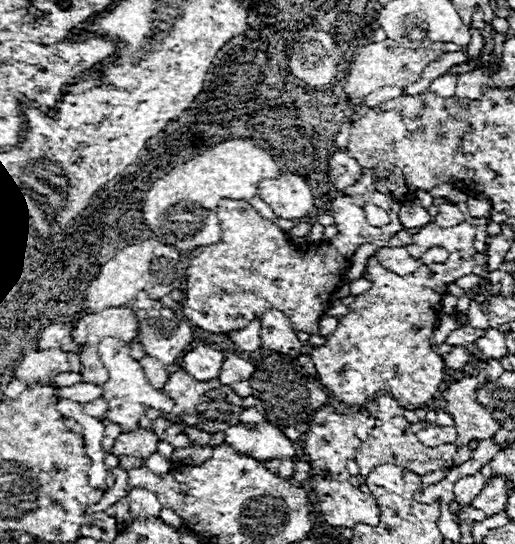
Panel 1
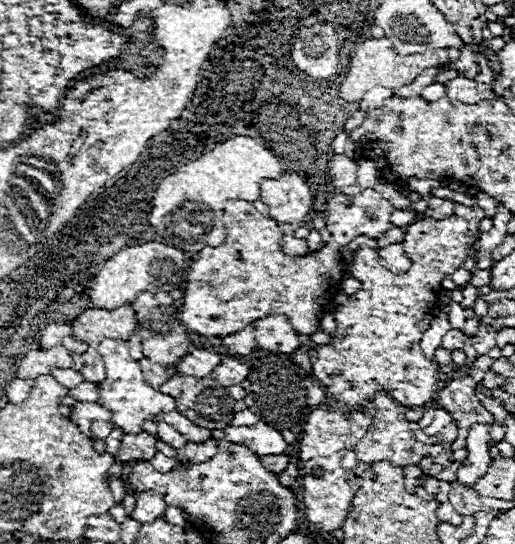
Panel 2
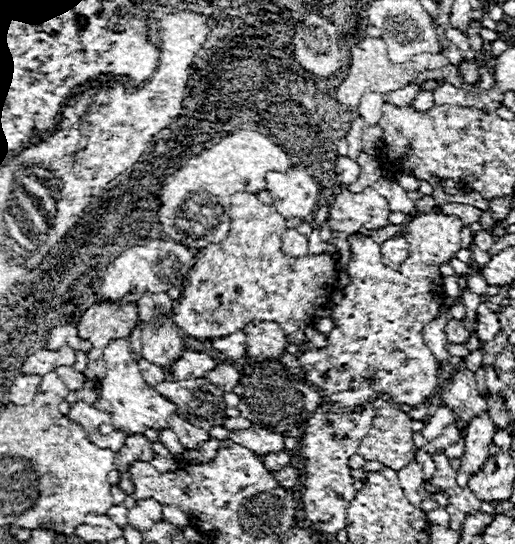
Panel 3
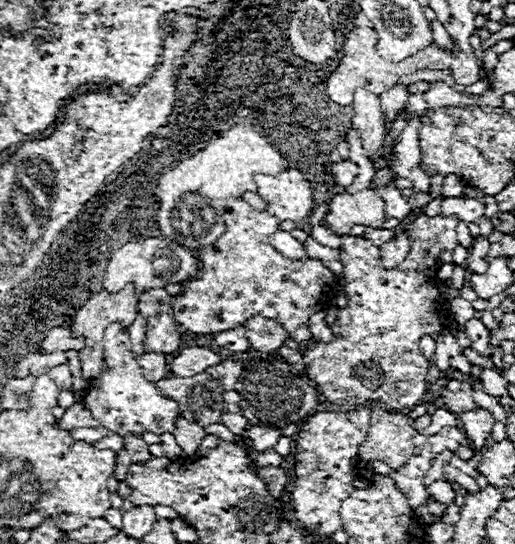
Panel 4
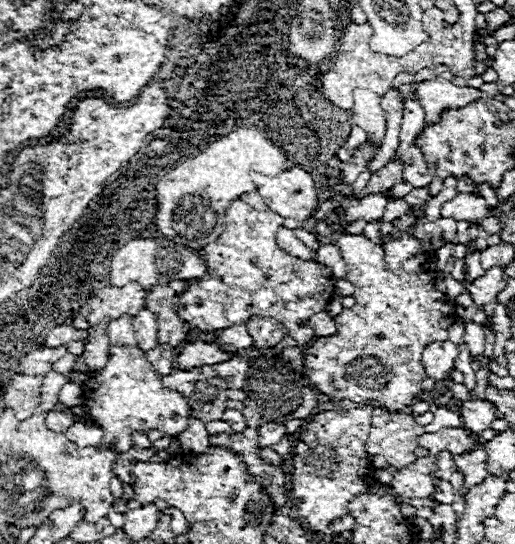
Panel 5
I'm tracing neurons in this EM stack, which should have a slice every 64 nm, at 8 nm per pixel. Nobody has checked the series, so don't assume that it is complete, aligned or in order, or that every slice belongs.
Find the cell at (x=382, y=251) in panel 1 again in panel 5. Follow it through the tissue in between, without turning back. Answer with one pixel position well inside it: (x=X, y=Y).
(x=397, y=250)

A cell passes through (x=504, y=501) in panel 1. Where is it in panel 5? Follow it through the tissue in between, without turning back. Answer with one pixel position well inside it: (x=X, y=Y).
(x=503, y=453)

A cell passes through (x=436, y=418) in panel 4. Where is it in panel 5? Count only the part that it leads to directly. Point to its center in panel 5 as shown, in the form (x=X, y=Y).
(x=443, y=418)

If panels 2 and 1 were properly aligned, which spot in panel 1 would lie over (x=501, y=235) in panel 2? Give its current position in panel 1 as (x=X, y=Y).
(x=507, y=240)

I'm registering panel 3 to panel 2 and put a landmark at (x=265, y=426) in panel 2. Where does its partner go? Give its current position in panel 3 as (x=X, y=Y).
(x=264, y=429)

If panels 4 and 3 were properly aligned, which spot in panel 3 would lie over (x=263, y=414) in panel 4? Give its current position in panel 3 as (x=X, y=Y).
(x=264, y=416)

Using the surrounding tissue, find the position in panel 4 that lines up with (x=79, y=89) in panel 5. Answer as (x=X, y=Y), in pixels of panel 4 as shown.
(x=75, y=92)

